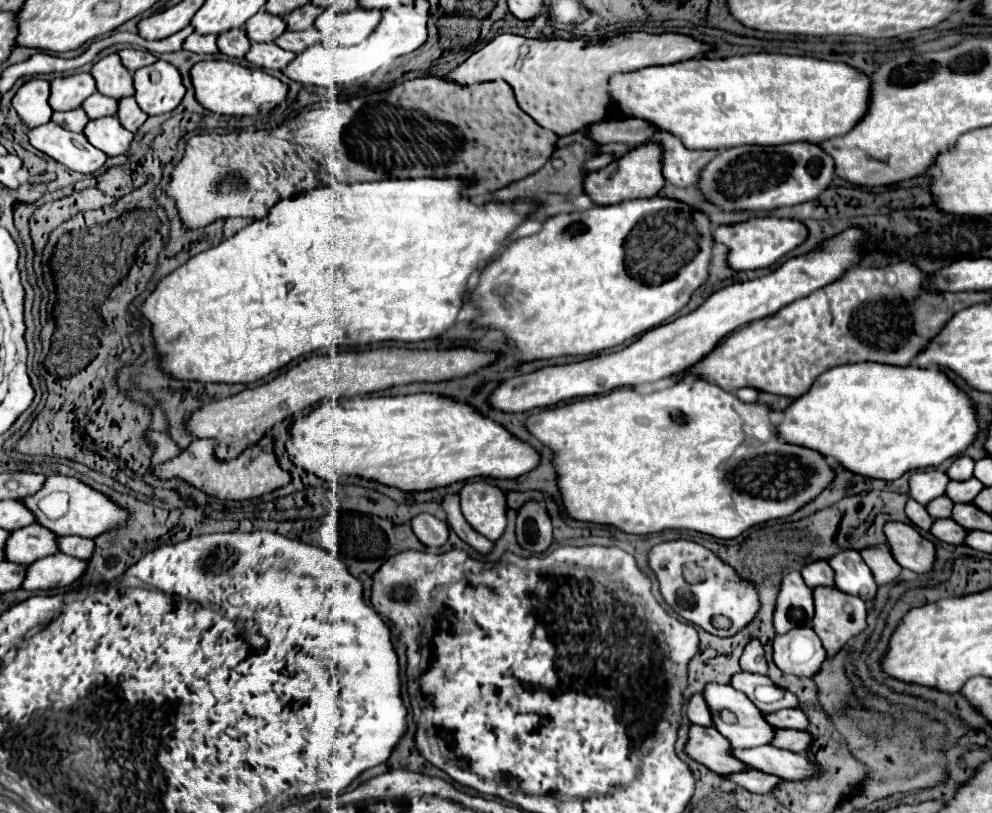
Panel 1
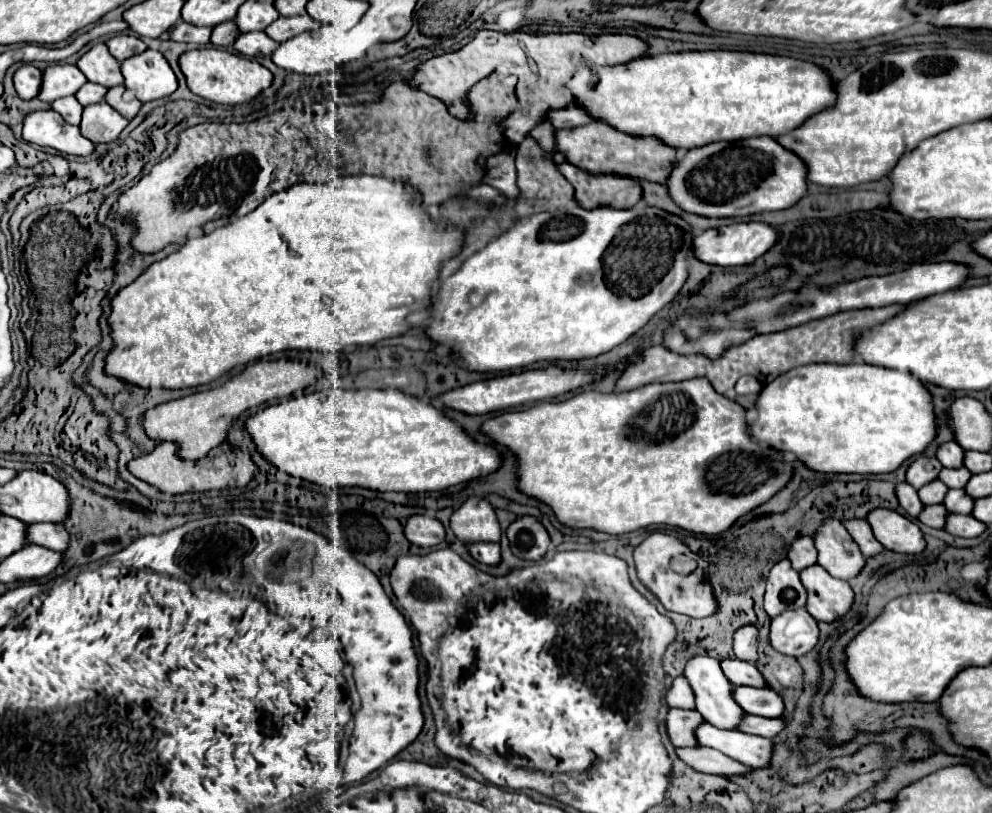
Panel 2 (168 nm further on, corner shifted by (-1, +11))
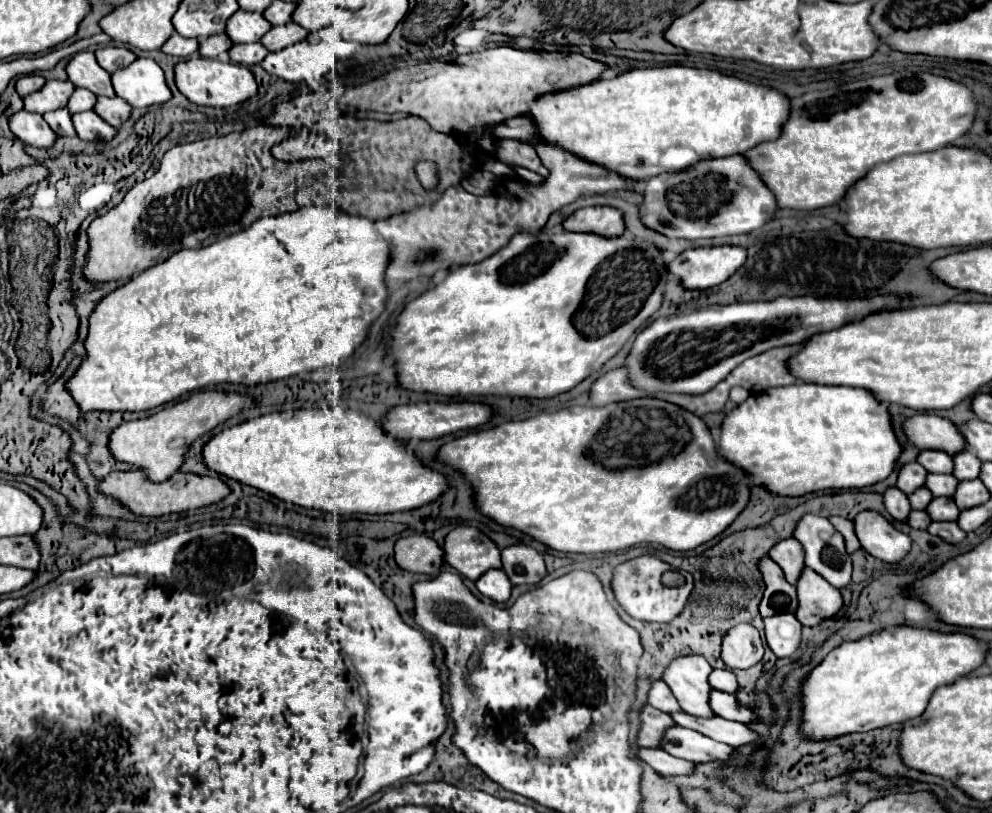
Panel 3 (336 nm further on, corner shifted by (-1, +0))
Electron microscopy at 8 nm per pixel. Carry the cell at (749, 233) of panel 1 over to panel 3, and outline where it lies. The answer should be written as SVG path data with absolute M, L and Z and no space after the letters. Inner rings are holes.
M707 246L681 252L669 270L681 278L681 284L691 290L719 286L733 276L747 260L747 250L741 246Z

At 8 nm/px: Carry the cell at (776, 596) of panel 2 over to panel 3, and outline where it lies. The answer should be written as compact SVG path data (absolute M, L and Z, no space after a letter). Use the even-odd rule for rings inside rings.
M765 558L759 564L765 580L765 594L759 604L759 612L763 618L781 614L781 612L795 612L797 610L797 592L795 586L785 580L783 570L771 560Z

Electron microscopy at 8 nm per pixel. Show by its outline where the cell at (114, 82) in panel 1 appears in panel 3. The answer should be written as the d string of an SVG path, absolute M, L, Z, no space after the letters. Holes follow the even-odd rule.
M91 50L75 54L67 64L67 74L77 88L91 90L95 96L115 96L111 74L97 64L95 54Z

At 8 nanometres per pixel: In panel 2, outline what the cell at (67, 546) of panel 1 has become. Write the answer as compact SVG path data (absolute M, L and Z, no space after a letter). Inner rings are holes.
M33 523L27 525L25 541L61 553L67 547L67 531L59 523Z

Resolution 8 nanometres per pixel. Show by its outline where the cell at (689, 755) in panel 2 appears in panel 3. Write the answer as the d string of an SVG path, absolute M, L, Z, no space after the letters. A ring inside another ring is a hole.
M641 748L637 754L641 760L645 760L651 768L655 768L659 774L663 776L689 776L695 772L695 762L689 760L679 760L667 752L663 752L661 748L657 750L647 750Z

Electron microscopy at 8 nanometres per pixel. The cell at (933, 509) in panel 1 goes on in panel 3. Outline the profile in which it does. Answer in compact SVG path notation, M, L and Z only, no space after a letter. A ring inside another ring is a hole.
M919 488L917 492L913 492L913 496L909 496L913 510L927 510L931 500L933 500L933 494L929 492L929 488Z

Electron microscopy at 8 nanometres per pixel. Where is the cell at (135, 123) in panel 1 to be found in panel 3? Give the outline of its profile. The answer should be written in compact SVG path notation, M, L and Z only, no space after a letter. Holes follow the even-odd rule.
M97 98L97 104L95 104L95 108L93 110L97 110L97 114L105 120L105 122L109 122L111 126L115 126L115 128L121 128L127 120L129 120L129 116L131 116L131 110L133 108L129 108L129 104L125 104L121 98Z

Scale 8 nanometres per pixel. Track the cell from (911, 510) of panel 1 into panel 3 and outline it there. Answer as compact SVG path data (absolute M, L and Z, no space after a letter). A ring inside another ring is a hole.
M889 488L885 494L883 494L883 500L885 500L885 506L887 506L887 512L895 518L895 520L901 520L905 522L911 514L911 502L907 498L905 492L901 492L899 488Z

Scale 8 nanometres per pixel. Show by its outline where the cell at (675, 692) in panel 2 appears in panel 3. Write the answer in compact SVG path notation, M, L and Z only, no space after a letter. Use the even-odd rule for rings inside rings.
M657 680L657 684L653 684L651 692L649 692L649 704L655 706L657 710L665 710L665 712L681 712L681 706L677 702L677 698L673 696L671 688L663 682Z

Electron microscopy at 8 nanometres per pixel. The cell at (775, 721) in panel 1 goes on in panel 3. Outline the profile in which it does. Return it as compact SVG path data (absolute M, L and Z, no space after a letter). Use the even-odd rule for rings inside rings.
M713 690L713 692L709 694L709 704L711 704L713 712L715 712L717 716L721 716L721 718L735 720L735 722L743 722L743 724L757 722L755 710L749 708L749 706L739 704L739 700L737 700L733 694Z

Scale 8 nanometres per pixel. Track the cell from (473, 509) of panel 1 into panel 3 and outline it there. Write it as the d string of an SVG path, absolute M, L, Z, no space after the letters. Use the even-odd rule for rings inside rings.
M457 526L447 534L445 560L469 580L477 580L489 568L501 568L499 548L475 526Z

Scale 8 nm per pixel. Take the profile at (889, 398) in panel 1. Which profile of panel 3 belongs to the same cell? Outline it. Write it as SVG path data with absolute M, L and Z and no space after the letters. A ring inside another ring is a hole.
M791 384L751 394L741 406L731 410L723 422L719 452L725 460L757 476L771 492L781 496L803 496L827 488L865 488L885 480L903 454L903 446L893 430L889 404L881 402L867 388Z

